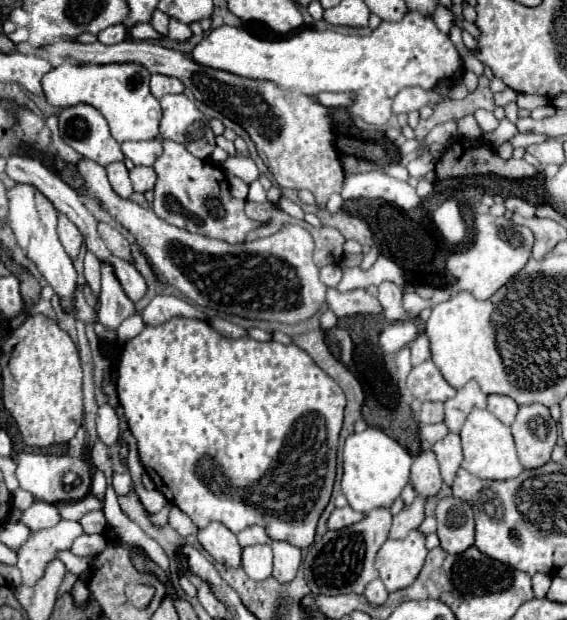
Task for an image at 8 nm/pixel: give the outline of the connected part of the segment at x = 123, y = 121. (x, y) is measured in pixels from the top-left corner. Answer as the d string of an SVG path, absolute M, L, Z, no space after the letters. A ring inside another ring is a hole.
M65 58L59 66L51 68L43 78L43 96L51 106L69 108L75 104L91 104L97 108L105 120L109 122L111 134L117 142L125 140L153 140L159 136L159 120L161 120L161 106L159 100L149 92L149 72L141 64L73 64L71 58Z

